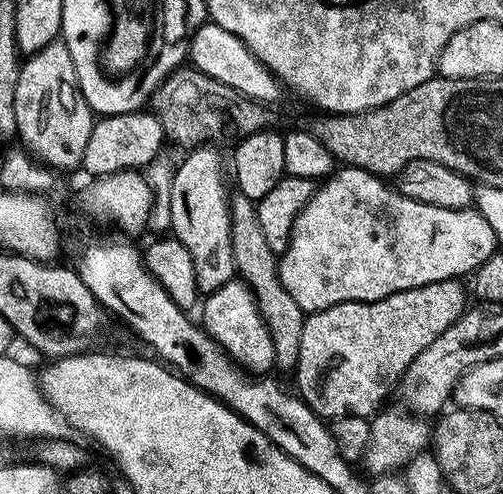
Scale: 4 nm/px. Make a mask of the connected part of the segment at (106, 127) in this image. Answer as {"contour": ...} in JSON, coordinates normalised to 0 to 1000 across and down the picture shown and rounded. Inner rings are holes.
{"contour":[[[292,225],[262,233],[231,233],[197,241],[175,287],[167,344],[183,360],[223,356],[247,346],[282,344],[300,338],[316,316],[334,277],[312,235]]]}

